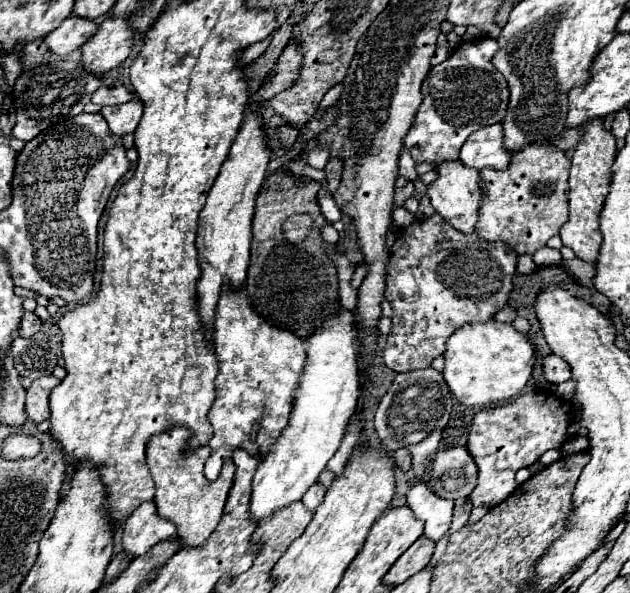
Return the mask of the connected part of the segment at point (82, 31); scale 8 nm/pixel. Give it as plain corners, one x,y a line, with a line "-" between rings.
69,16
67,20
63,20
59,28
55,28
51,34
45,36
45,44
55,54
61,56
69,54
81,48
81,44
85,44
87,40
91,40
91,34
97,32
99,24
101,20
85,20
85,18

